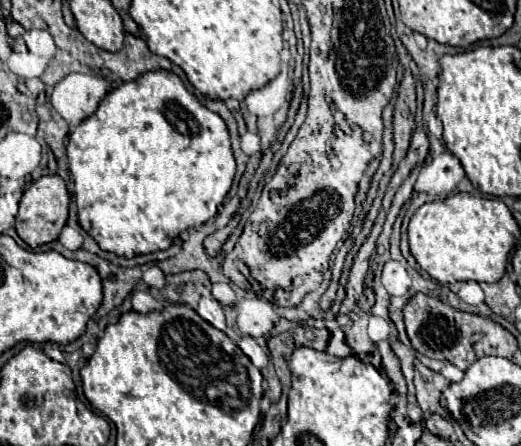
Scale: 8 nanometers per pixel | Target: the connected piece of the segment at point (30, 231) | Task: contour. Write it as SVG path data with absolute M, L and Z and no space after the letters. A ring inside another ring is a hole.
M44 175L38 181L32 181L30 187L24 191L24 197L20 199L20 211L16 215L16 233L32 249L56 241L68 219L68 203L70 195L60 175Z

